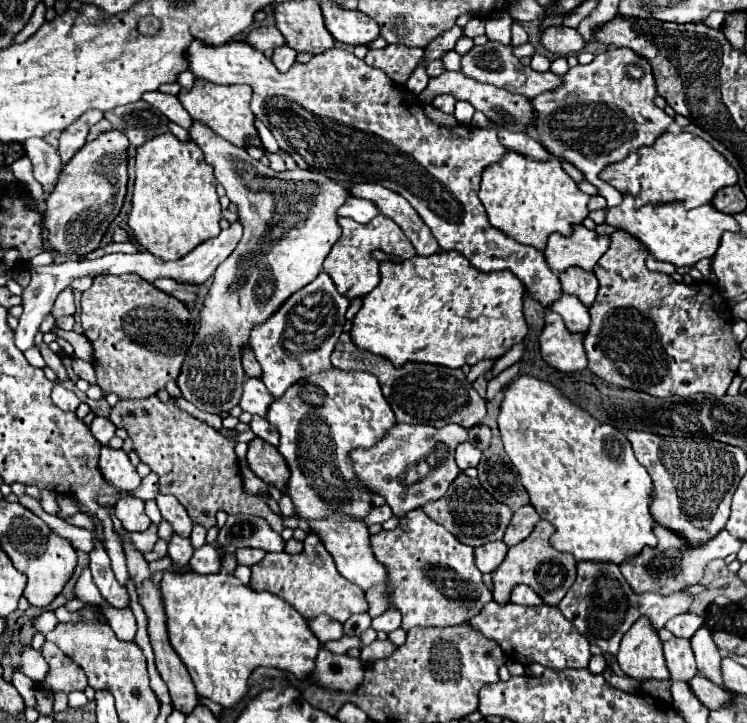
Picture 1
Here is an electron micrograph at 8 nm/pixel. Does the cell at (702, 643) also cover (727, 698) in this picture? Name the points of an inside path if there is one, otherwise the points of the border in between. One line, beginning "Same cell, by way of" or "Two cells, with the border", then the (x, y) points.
Two cells, with the border (699, 673), (702, 674), (702, 676), (705, 676), (707, 679), (710, 679), (713, 683), (716, 683), (718, 686), (722, 686)

